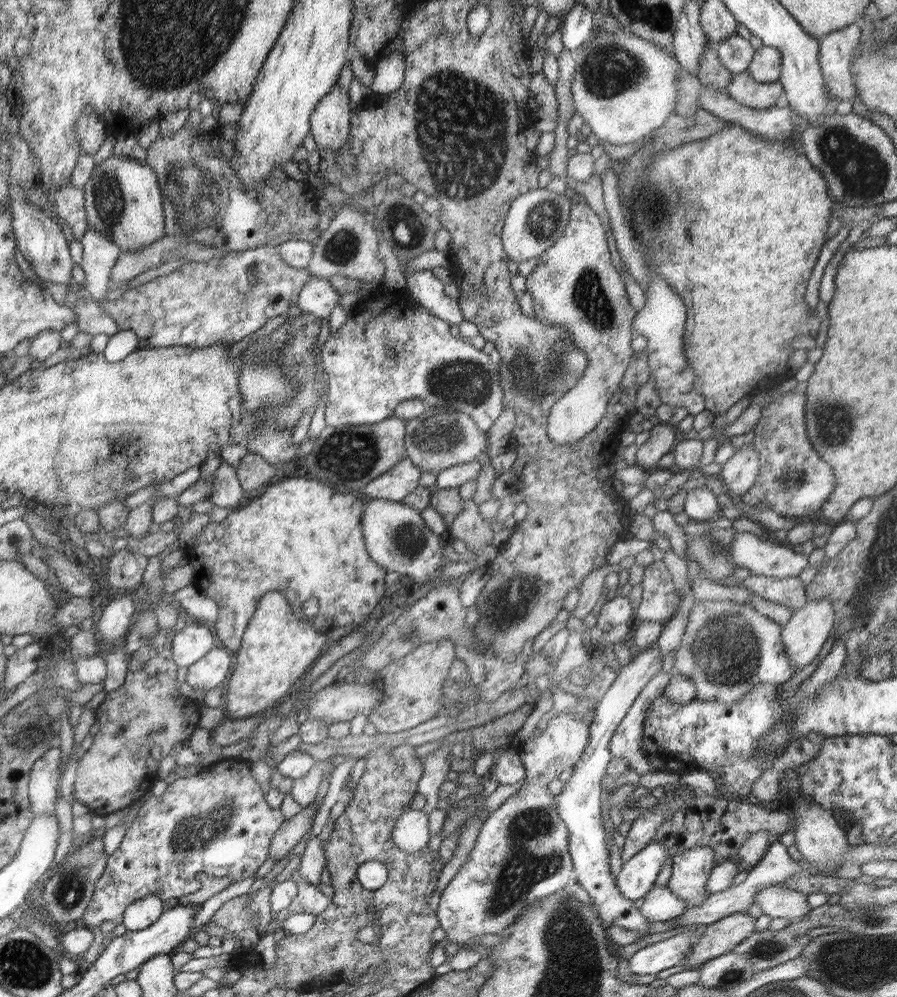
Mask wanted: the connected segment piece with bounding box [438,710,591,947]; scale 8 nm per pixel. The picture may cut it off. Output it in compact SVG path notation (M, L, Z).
M563 711L552 717L540 735L532 735L520 746L519 755L525 768L524 785L506 799L496 810L489 813L467 861L460 867L450 884L442 892L438 916L440 928L446 933L446 940L454 944L470 947L470 942L484 934L498 934L514 924L514 920L524 914L526 906L540 902L552 893L564 891L575 882L577 873L570 853L568 826L557 809L555 796L550 793L548 784L559 778L562 772L573 768L591 742L589 727L583 718L576 718L571 711Z

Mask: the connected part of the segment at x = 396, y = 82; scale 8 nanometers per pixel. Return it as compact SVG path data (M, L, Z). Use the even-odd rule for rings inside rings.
M400 51L381 58L375 63L375 75L369 88L373 90L373 97L389 94L400 88L404 80L406 61Z

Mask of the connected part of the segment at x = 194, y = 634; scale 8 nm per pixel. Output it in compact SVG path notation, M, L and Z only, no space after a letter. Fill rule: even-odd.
M189 622L179 633L176 632L174 662L188 668L218 645L212 627Z

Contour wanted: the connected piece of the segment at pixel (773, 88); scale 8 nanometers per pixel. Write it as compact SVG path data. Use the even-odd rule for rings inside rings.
M744 71L734 74L725 90L736 102L756 110L762 110L775 106L782 94L783 86L779 80L771 83L756 82L747 71Z

